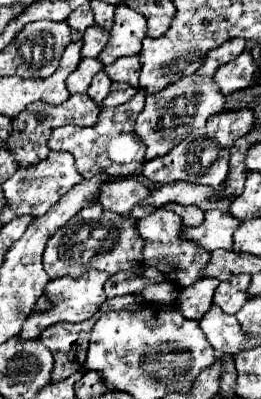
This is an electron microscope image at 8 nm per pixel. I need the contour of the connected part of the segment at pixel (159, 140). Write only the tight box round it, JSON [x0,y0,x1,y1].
[134,39,244,159]

